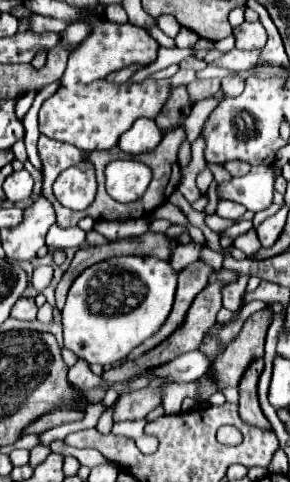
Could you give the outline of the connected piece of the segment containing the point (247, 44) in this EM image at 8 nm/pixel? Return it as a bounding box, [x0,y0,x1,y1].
[234,22,266,50]

